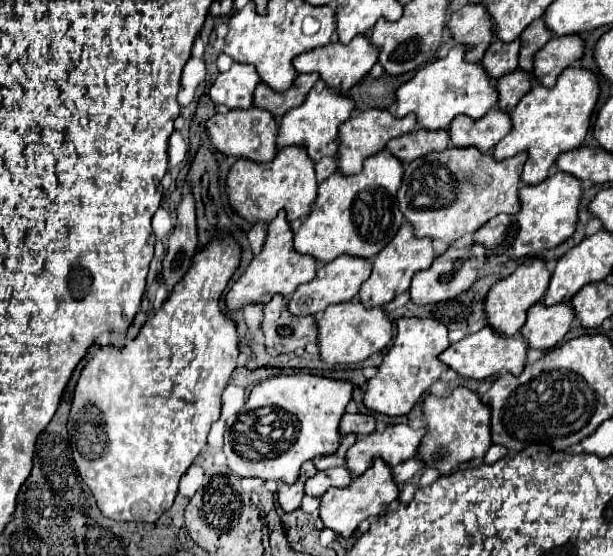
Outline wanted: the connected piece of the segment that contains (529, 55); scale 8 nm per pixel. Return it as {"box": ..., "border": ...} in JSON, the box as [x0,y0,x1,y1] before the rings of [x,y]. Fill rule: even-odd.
{"box":[519,19,549,71],"border":[[[541,19],[533,21],[523,33],[521,33],[521,55],[519,55],[519,67],[525,71],[533,69],[533,57],[535,51],[541,49],[549,41],[549,33],[545,33],[545,25],[541,25]]]}

